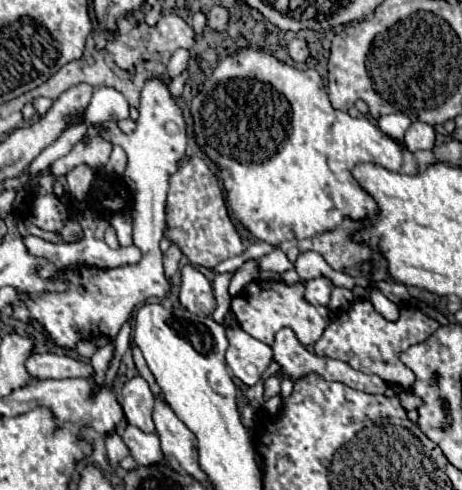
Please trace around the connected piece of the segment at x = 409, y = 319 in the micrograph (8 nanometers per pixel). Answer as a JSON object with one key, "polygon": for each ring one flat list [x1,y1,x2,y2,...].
{"polygon":[[357,299,357,301,353,301,353,305,347,311,339,313,333,319,333,323,323,331,321,339,315,343,315,353,321,355,321,357,331,357,331,359,345,361,357,371,379,375,383,381,387,381,391,385,393,383,401,385,403,389,409,391,411,389,411,381,415,381,415,375,411,373,411,369,407,369,399,361,399,353,409,349,415,343,425,341,431,333,435,333,437,327,439,327,437,321,429,319,427,315,423,315,413,305,403,305,399,321,391,323,391,321,383,319,373,309,371,301]]}

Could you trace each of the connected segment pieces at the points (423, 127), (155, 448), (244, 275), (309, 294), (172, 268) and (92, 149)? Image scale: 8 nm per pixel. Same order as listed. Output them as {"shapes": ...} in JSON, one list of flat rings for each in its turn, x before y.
{"shapes":[[[415,121,409,125,405,131,405,147,409,151,419,151,419,149,431,149,435,145,435,129,427,123]],[[127,425,121,433,123,443,129,447,131,457,137,461,137,465,157,465,167,463,161,447,159,437,155,433,143,433,141,429]],[[247,259,231,277,231,283,229,283,229,295,235,297,247,283,251,283,253,279,257,279,261,273,259,269,259,263,255,259]],[[317,277,305,283,305,299,311,305,327,305,331,297,331,281,327,277]],[[175,243,171,245,171,249,169,249,167,253,163,253,163,267,165,267,165,277,167,277,167,281,171,281,173,275,177,273,181,257,183,257,183,255,179,253,179,247,177,247]],[[97,135,91,141,85,141,85,139,79,141,71,149,71,153,57,159,49,169,55,175,67,175,73,167,81,163,87,163,93,169,103,169,103,165,109,161,109,155,111,155,111,143,105,141,101,135]]]}

